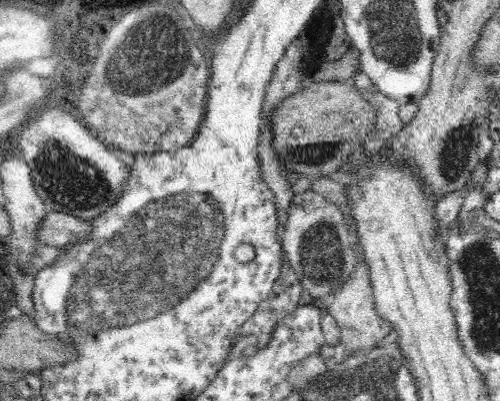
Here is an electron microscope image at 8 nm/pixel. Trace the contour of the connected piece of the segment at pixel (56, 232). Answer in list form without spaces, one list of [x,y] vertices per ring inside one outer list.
[[[49,211],[45,214],[43,223],[39,226],[37,239],[42,245],[63,246],[83,242],[91,231],[89,221],[64,214],[58,211]]]

